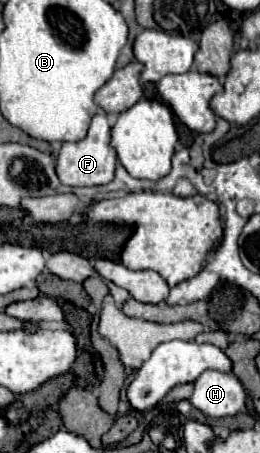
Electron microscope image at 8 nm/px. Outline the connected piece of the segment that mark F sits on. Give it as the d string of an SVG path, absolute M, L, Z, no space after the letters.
M98 111L92 117L88 135L76 143L62 143L62 149L56 159L56 175L62 185L68 187L88 187L88 185L106 185L114 179L116 169L116 151L110 145L110 125L104 111Z

